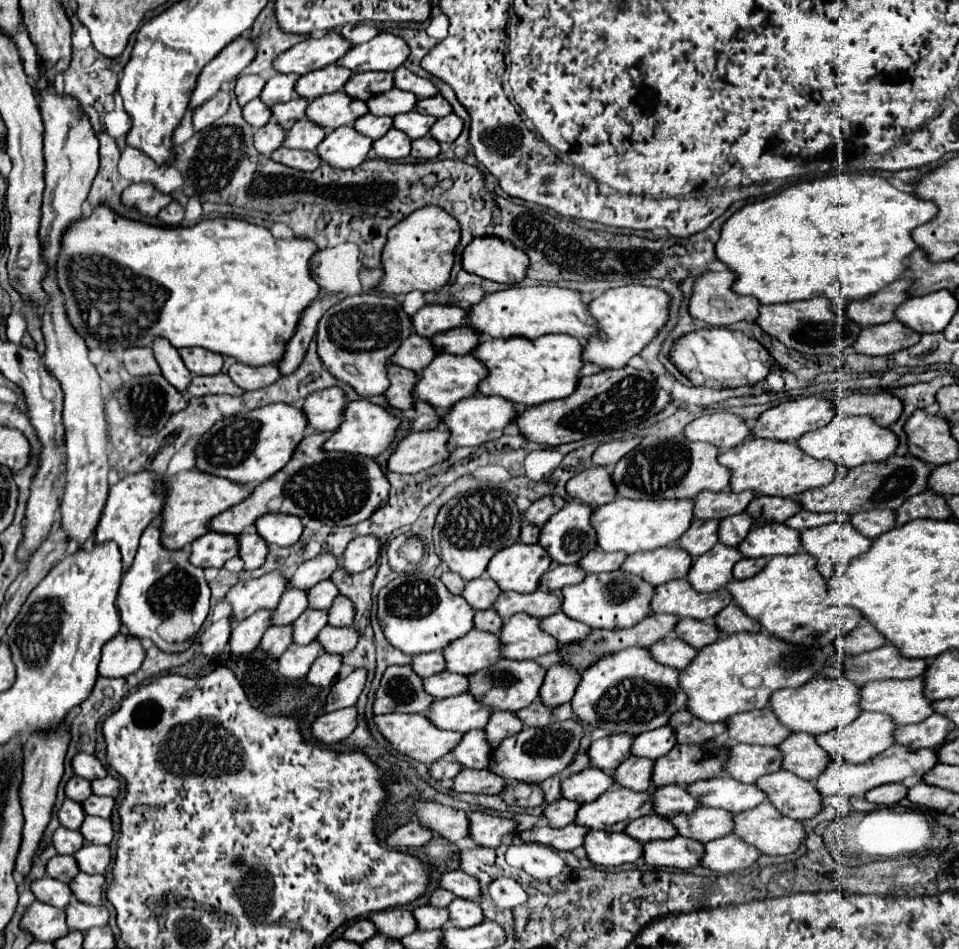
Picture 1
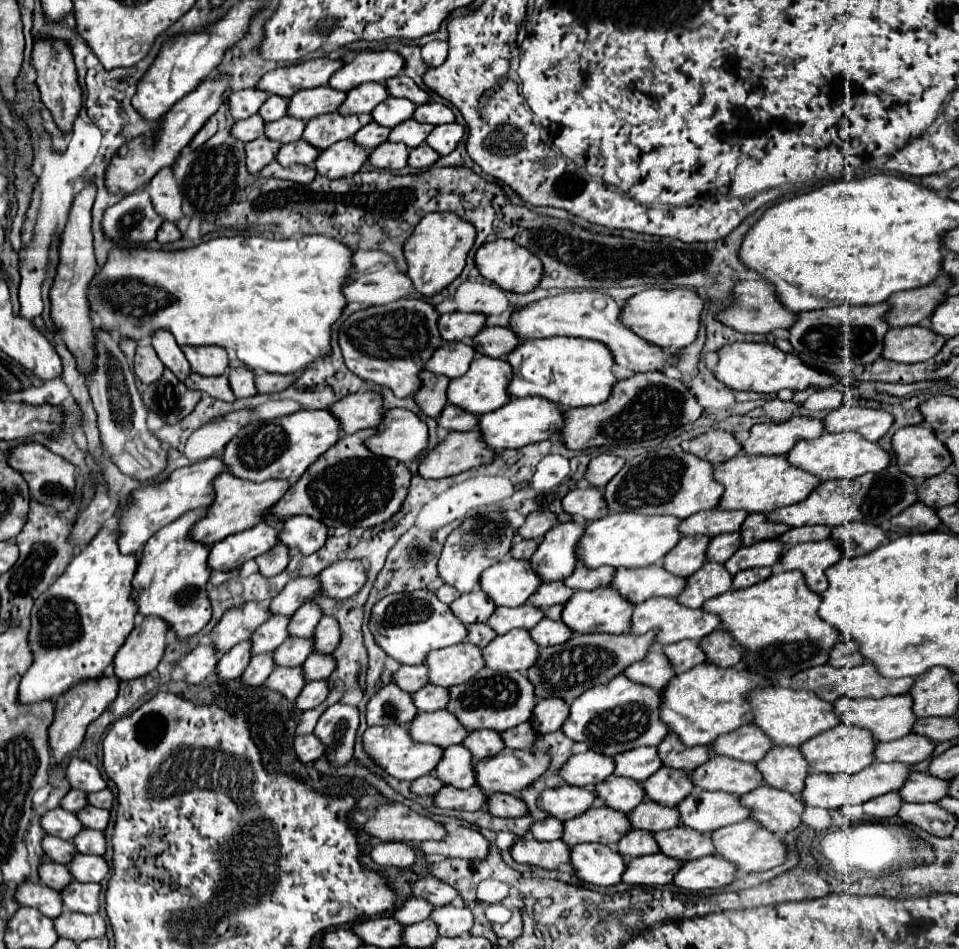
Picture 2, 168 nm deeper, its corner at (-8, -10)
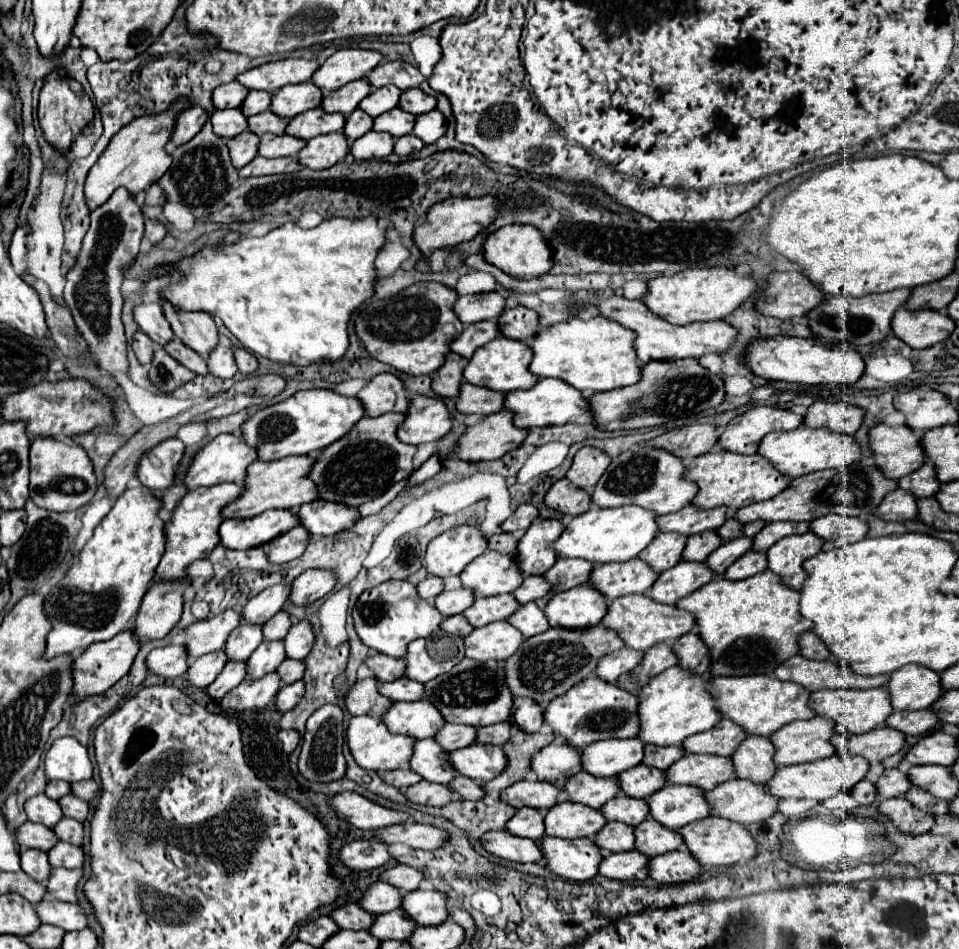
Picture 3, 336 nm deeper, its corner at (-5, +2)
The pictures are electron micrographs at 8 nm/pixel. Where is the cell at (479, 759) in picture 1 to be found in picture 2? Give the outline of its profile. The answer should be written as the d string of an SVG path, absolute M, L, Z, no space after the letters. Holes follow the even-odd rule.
M462 744L448 746L438 766L434 768L434 774L446 786L454 786L454 788L474 786L474 764L470 752Z

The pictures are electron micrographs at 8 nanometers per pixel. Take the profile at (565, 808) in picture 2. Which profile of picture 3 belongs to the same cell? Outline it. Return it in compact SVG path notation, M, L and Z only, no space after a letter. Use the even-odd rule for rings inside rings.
M523 780L515 782L515 786L509 786L503 792L503 800L515 808L551 808L557 804L561 788L551 782L541 780Z

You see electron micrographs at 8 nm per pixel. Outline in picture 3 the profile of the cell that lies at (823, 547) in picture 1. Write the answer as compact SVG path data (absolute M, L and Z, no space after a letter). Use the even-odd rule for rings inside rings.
M813 532L801 536L787 536L767 550L769 570L779 574L787 586L801 590L807 580L807 570L803 570L803 562L817 556L823 546L825 540Z

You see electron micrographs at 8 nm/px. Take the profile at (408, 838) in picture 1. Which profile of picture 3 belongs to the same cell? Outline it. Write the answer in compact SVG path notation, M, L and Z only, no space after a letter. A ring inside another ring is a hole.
M353 840L343 846L339 852L341 862L351 870L371 870L387 864L391 860L391 854L387 850L387 844L377 840Z

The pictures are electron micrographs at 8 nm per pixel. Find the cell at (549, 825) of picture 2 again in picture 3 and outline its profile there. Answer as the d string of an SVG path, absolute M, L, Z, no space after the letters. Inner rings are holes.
M521 808L521 810L517 810L515 818L511 818L511 822L507 822L507 830L515 836L541 840L545 836L543 814L535 808Z

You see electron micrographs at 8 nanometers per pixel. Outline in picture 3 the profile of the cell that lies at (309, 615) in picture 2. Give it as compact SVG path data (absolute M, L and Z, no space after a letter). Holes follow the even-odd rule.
M279 610L279 614L275 614L271 620L265 622L263 626L263 634L265 640L283 640L287 636L287 630L293 626L291 614L285 610Z

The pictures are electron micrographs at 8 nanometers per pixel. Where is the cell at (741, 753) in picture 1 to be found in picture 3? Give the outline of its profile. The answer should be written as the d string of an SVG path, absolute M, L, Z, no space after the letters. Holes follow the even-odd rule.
M685 754L667 770L667 780L671 784L701 786L705 792L717 788L731 778L735 778L731 758L713 754Z

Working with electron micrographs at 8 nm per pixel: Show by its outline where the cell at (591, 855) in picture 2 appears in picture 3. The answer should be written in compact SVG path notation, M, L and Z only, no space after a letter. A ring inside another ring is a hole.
M545 836L541 840L543 856L547 858L547 868L573 882L587 882L599 874L599 862L603 854L599 846L591 838L551 838Z

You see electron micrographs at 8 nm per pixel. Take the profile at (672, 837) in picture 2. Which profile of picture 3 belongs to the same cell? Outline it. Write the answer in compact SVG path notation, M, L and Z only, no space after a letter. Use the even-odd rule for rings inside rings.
M647 818L639 826L635 826L635 848L649 856L659 856L671 850L685 848L683 836L675 830L665 828L663 824L655 822L653 818Z

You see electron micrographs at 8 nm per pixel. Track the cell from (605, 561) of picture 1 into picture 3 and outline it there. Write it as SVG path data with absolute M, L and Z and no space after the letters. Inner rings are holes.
M559 558L555 562L555 566L543 576L547 578L547 582L551 582L553 592L563 592L563 590L575 588L579 584L585 584L587 578L591 576L591 568L593 568L593 564L587 560Z

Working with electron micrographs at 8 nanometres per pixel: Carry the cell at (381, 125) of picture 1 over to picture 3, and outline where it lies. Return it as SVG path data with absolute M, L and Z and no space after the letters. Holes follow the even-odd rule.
M357 108L351 116L347 116L343 134L345 134L349 140L357 140L359 136L367 134L371 128L373 128L373 118L371 118L367 112L363 112L361 108Z

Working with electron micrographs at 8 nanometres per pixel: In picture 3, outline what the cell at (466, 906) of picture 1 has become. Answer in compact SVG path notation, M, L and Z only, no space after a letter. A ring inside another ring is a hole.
M415 890L415 894L407 894L403 898L401 910L407 912L419 926L437 926L441 920L449 918L447 910L447 894L439 890ZM421 920L437 920L437 922L421 922Z

